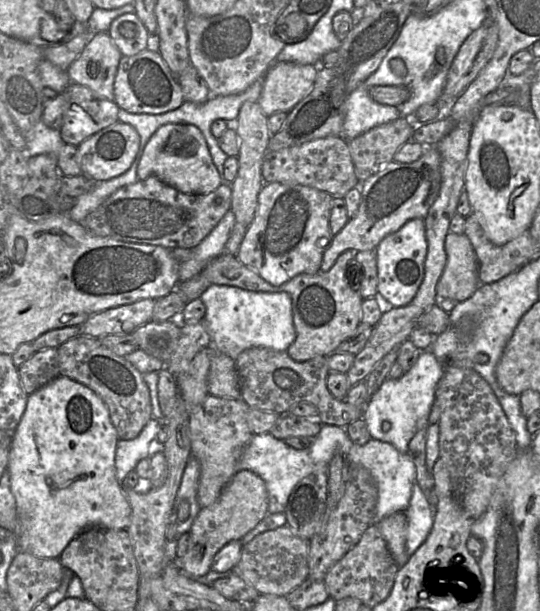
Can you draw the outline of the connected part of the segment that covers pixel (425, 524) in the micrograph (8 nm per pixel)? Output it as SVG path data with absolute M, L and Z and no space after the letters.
M416 483L413 485L411 500L405 512L408 519L406 552L411 556L424 543L433 527L430 504Z

